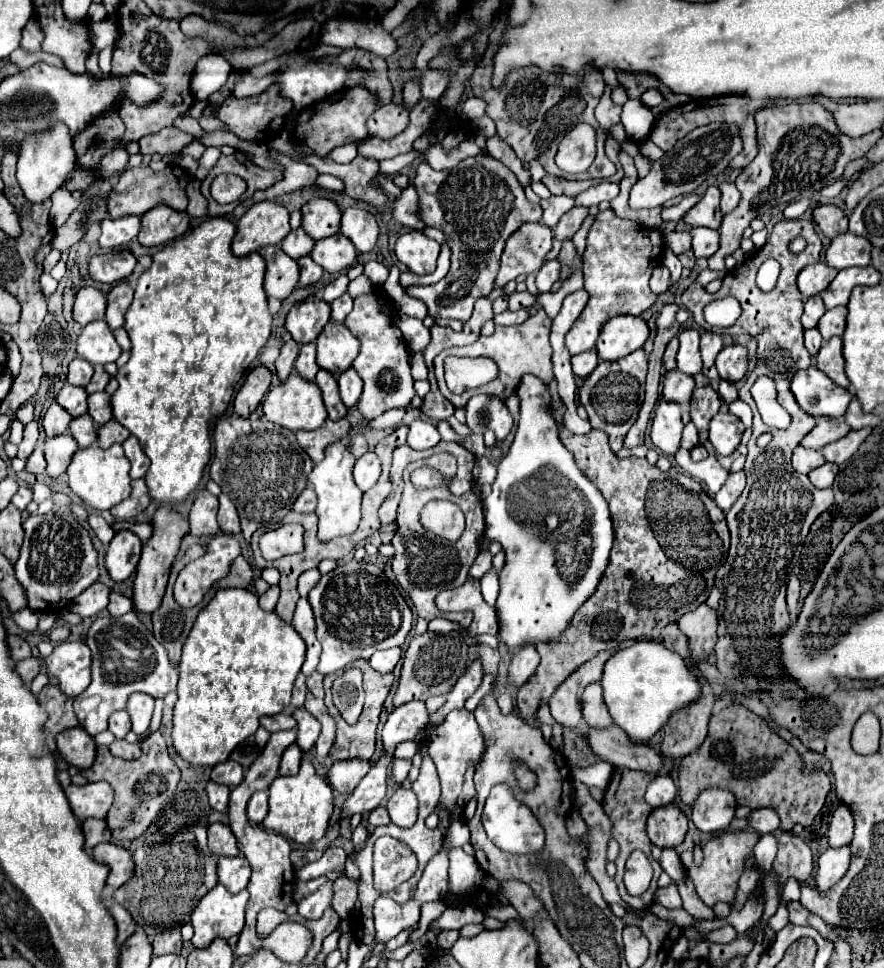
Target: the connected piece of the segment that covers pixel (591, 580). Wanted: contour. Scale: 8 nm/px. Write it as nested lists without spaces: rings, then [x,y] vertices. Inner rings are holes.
[[[525,375],[517,387],[519,395],[519,423],[509,453],[497,465],[497,477],[491,495],[483,501],[485,511],[485,535],[503,545],[507,555],[505,567],[499,573],[501,591],[497,597],[499,637],[515,649],[519,645],[535,641],[551,641],[559,637],[559,631],[567,627],[575,611],[595,591],[613,547],[613,523],[609,517],[607,501],[577,469],[571,451],[559,439],[559,425],[551,411],[549,387],[533,377]]]

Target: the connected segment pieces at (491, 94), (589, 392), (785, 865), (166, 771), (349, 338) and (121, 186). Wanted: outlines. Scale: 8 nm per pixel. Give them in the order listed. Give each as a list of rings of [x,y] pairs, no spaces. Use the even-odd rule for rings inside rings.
[[[495,29],[491,35],[491,43],[487,49],[485,59],[475,67],[475,73],[471,77],[471,87],[475,97],[481,95],[481,99],[487,103],[487,115],[495,121],[497,135],[515,151],[515,155],[523,163],[535,161],[539,157],[539,163],[543,165],[545,173],[555,175],[555,177],[565,177],[565,179],[581,179],[581,175],[569,175],[563,173],[555,165],[555,153],[557,145],[563,139],[567,131],[571,131],[577,123],[587,123],[595,127],[597,131],[597,157],[587,171],[589,179],[607,179],[609,175],[615,173],[615,165],[605,157],[603,143],[605,143],[605,133],[595,121],[593,109],[597,107],[603,91],[605,91],[605,81],[603,75],[597,73],[595,69],[585,69],[585,77],[575,77],[567,73],[547,73],[541,71],[539,67],[527,67],[513,71],[505,83],[499,89],[491,87],[491,55],[495,51],[495,43],[499,43],[501,31]]]
[[[637,349],[623,359],[601,361],[579,387],[579,401],[589,413],[591,427],[607,431],[611,451],[615,453],[623,447],[623,439],[633,421],[637,419],[645,395],[645,375],[647,375],[647,355],[643,349]]]
[[[773,831],[773,835],[779,839],[779,851],[777,859],[773,863],[773,869],[779,875],[779,883],[783,887],[787,877],[795,877],[797,881],[805,881],[813,871],[813,855],[809,845],[789,831]]]
[[[155,731],[145,741],[141,741],[141,751],[143,753],[137,761],[123,761],[123,759],[113,757],[109,753],[109,749],[101,745],[97,749],[97,759],[95,759],[93,767],[81,773],[89,781],[101,779],[101,781],[111,783],[111,787],[115,789],[115,803],[105,819],[115,841],[131,841],[131,839],[141,837],[147,831],[153,817],[163,807],[163,803],[167,799],[171,799],[171,795],[175,793],[175,787],[179,783],[179,769],[177,769],[175,761],[169,757],[165,739],[161,737],[159,731]]]
[[[333,319],[325,325],[315,343],[319,367],[335,375],[351,367],[361,347],[359,339],[343,323],[335,323]]]
[[[169,163],[165,167],[165,171],[155,173],[151,167],[131,167],[129,171],[121,173],[117,183],[113,185],[113,189],[107,195],[107,211],[113,219],[123,217],[123,215],[143,215],[147,213],[155,203],[165,201],[169,207],[177,209],[177,211],[185,211],[187,207],[187,195],[185,195],[185,185],[189,181],[189,173],[183,171],[177,163]]]

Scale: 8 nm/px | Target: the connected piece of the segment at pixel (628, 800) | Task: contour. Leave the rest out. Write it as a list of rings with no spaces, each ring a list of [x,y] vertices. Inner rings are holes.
[[[619,767],[619,769],[613,771],[613,779],[611,779],[611,783],[609,783],[609,787],[607,787],[607,793],[605,793],[605,797],[603,797],[603,809],[605,809],[605,813],[609,815],[609,819],[613,821],[613,839],[621,845],[621,853],[619,853],[619,857],[617,857],[617,861],[615,861],[616,874],[614,879],[617,883],[617,887],[619,887],[621,897],[623,897],[631,907],[635,907],[635,909],[647,909],[647,907],[651,907],[653,897],[655,897],[655,889],[657,889],[657,877],[661,875],[659,863],[651,857],[651,841],[649,841],[649,837],[647,837],[647,833],[645,833],[645,823],[647,823],[647,819],[649,819],[653,807],[643,799],[643,795],[645,795],[645,789],[649,787],[649,783],[651,783],[655,777],[657,777],[657,775],[647,775],[647,773],[641,773],[641,771],[631,771],[631,769],[621,769],[621,767]],[[635,849],[641,849],[641,851],[649,857],[652,868],[655,869],[655,877],[652,878],[649,891],[645,891],[641,897],[631,897],[631,895],[627,895],[627,893],[625,893],[625,887],[623,887],[623,865],[625,865],[629,853],[635,851]]]

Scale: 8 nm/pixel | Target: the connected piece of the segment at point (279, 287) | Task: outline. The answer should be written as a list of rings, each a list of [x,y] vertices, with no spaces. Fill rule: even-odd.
[[[279,245],[275,247],[263,247],[259,249],[261,257],[267,261],[267,273],[265,273],[265,293],[269,297],[285,299],[299,281],[299,267],[297,261],[291,259]]]

